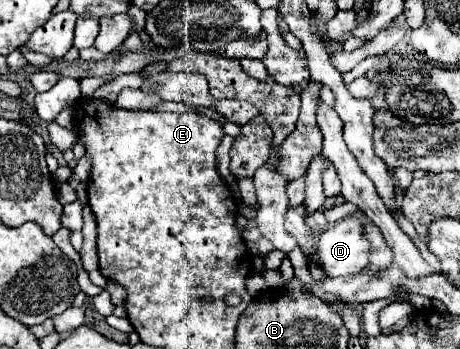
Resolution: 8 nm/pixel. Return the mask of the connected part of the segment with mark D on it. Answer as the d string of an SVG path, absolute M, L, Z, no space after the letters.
M342 218L332 224L326 232L318 236L316 254L320 258L320 266L326 276L338 278L348 276L352 272L362 272L368 266L368 242L362 238L362 222L358 218Z

